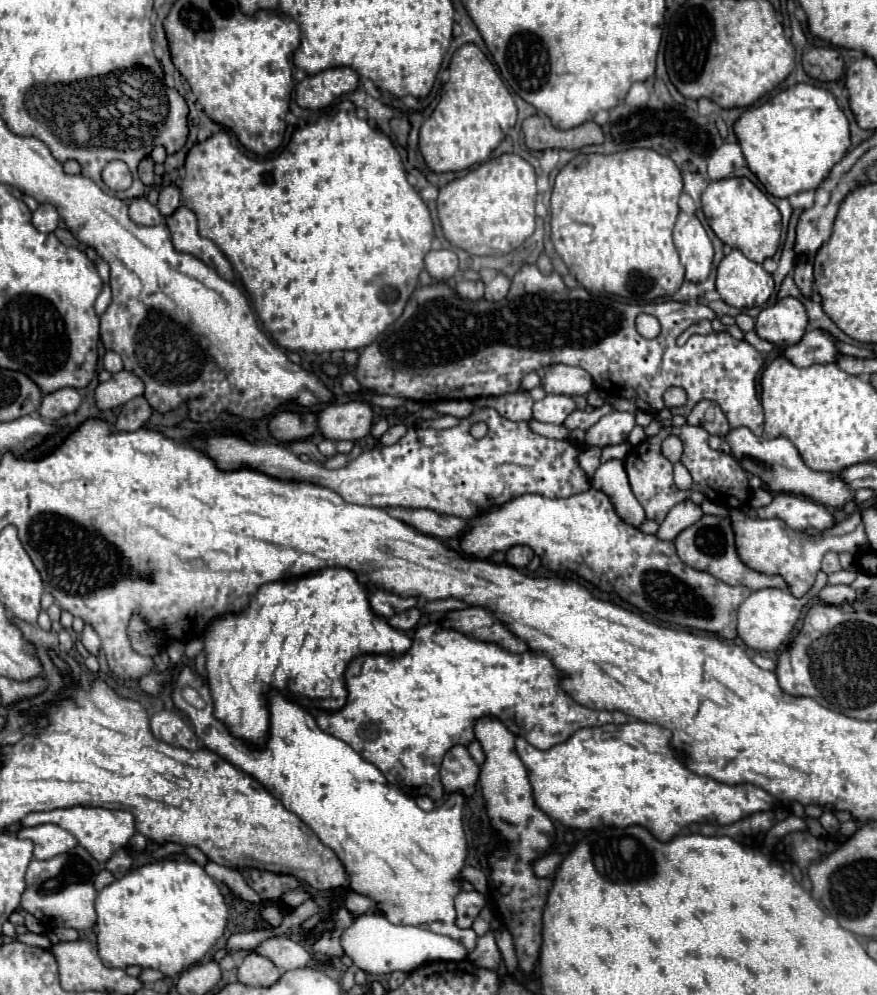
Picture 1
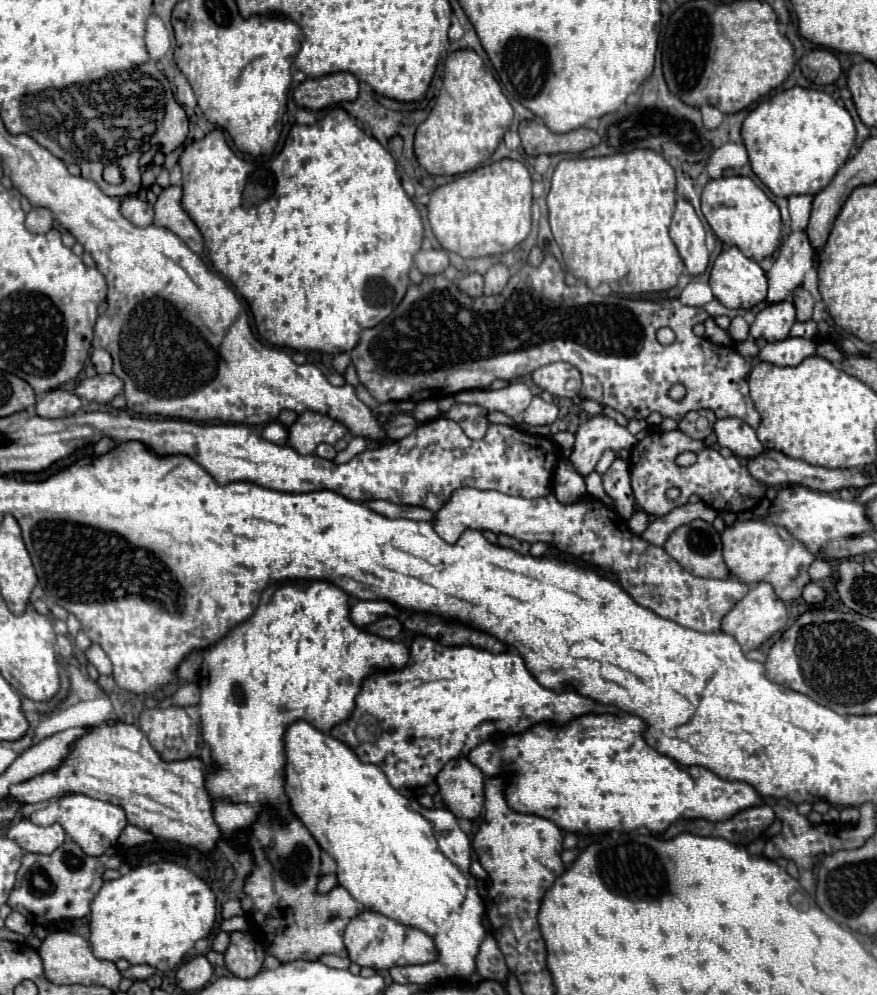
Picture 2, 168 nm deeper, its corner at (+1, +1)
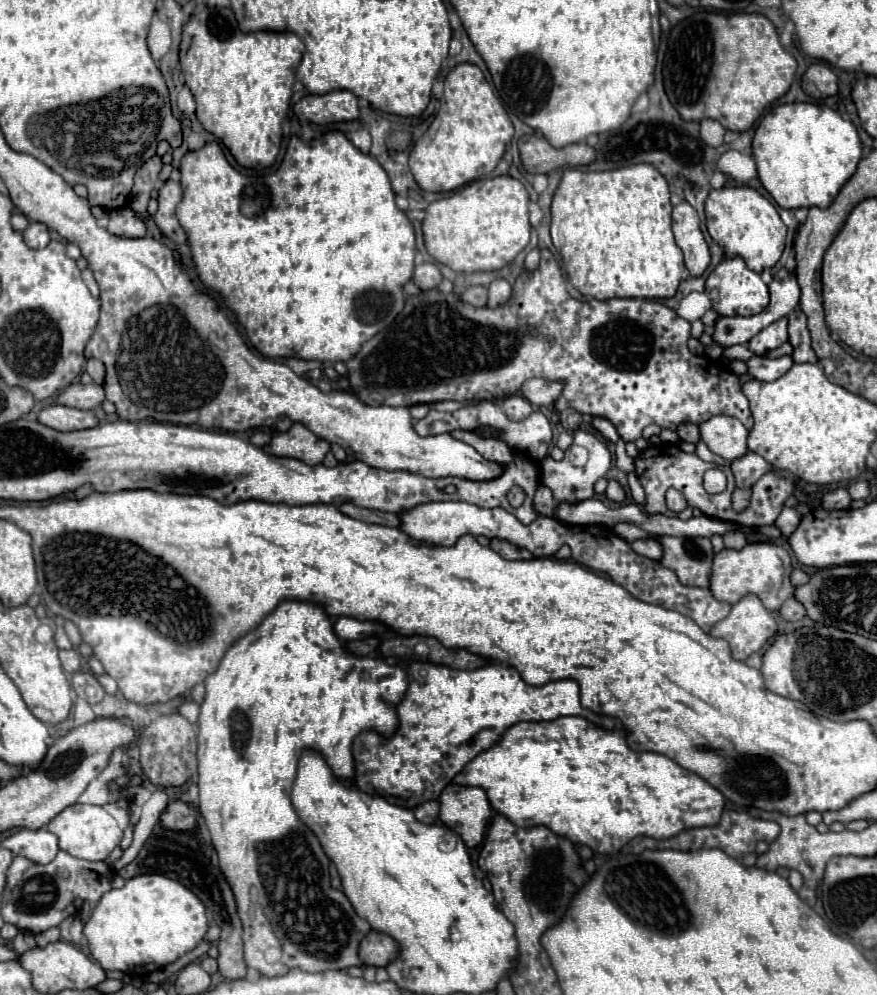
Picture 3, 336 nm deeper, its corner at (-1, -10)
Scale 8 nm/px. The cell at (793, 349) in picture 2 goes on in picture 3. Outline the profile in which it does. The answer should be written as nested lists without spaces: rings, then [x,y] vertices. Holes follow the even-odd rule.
[[[789,355],[779,357],[779,359],[765,359],[765,357],[751,357],[747,361],[749,367],[749,375],[759,379],[759,381],[775,381],[779,377],[783,377],[791,367],[793,367],[793,359]]]

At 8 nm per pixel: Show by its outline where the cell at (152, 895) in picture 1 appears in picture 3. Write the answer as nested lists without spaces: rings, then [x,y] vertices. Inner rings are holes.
[[[137,875],[129,879],[121,889],[107,891],[97,903],[91,919],[87,921],[83,933],[89,941],[89,951],[103,965],[103,969],[119,969],[127,975],[145,975],[145,971],[153,971],[177,961],[181,955],[193,951],[205,937],[209,929],[205,905],[199,897],[187,889],[183,883],[173,881],[165,875]]]

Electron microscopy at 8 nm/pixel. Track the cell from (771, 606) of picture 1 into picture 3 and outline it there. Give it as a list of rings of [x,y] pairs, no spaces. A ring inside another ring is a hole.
[[[747,595],[737,601],[731,613],[711,629],[713,637],[729,641],[737,661],[745,661],[751,653],[761,651],[775,633],[777,621],[757,595]]]

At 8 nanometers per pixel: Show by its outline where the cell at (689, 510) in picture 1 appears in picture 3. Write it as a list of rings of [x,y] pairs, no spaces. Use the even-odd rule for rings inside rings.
[[[657,537],[639,539],[639,541],[631,543],[631,547],[635,549],[635,553],[639,553],[643,557],[649,557],[649,559],[655,559],[655,561],[659,561],[663,557],[663,547],[661,547],[661,543],[659,543]]]

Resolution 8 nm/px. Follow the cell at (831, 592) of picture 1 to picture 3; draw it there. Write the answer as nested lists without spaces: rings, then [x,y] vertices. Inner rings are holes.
[[[795,597],[787,599],[787,601],[783,603],[783,609],[779,609],[779,613],[781,613],[781,617],[787,619],[787,621],[801,621],[801,619],[807,617],[807,611],[805,611],[803,603],[799,603]]]

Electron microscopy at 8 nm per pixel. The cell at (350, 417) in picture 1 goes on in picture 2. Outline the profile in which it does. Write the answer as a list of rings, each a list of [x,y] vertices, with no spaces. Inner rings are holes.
[[[303,412],[287,430],[287,444],[299,454],[313,454],[321,442],[335,444],[345,434],[347,428],[341,422],[317,412]]]

